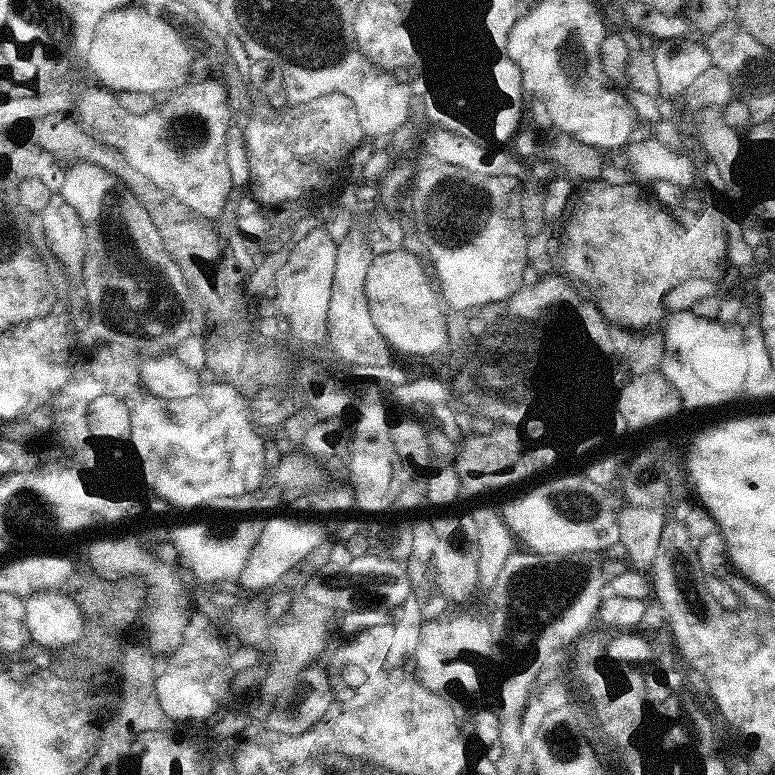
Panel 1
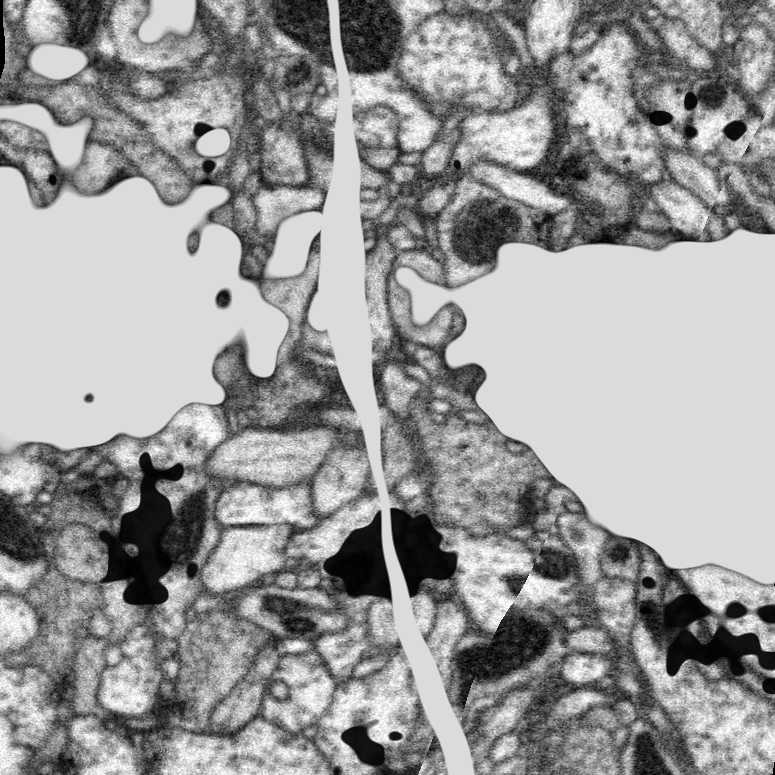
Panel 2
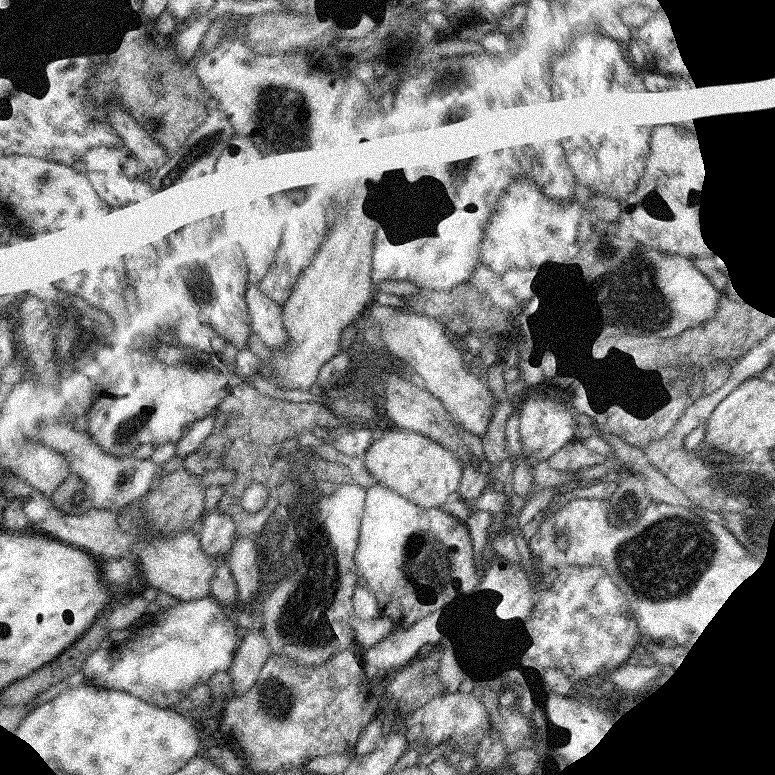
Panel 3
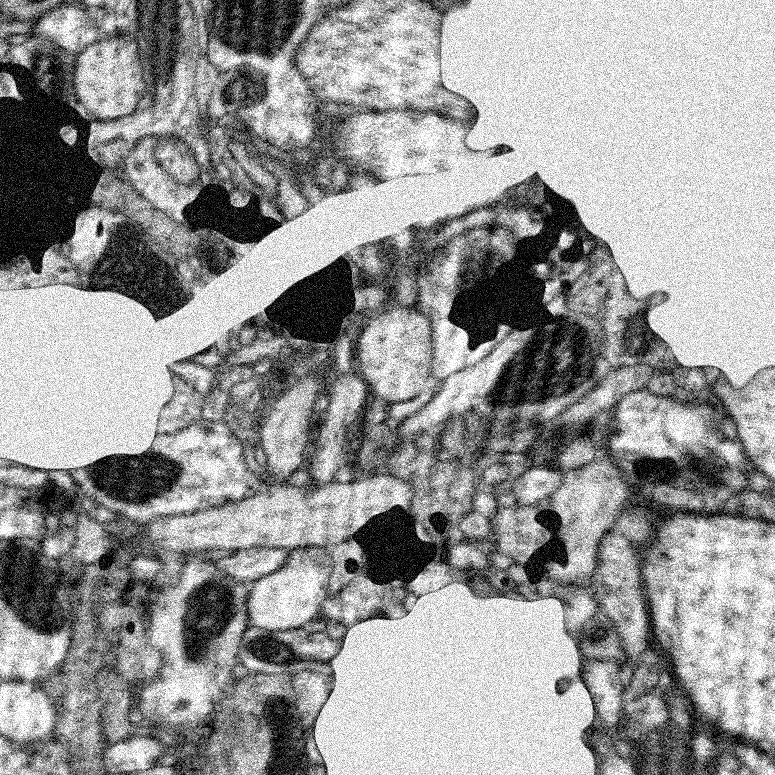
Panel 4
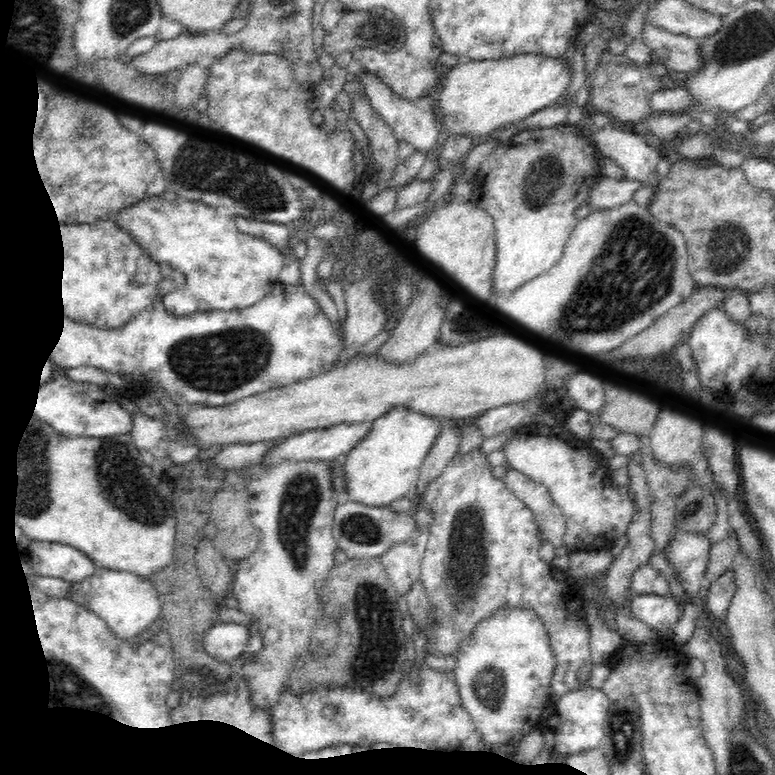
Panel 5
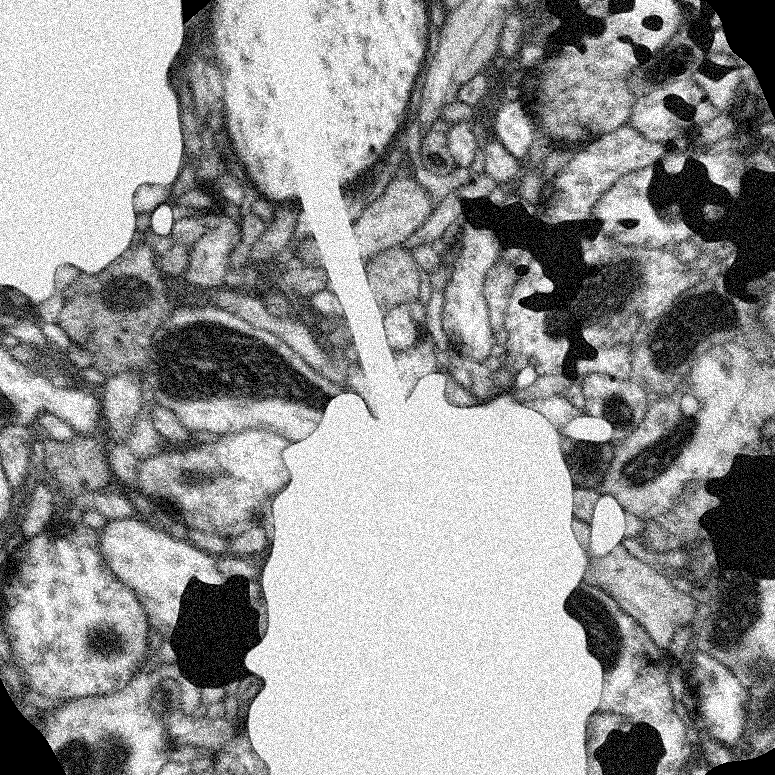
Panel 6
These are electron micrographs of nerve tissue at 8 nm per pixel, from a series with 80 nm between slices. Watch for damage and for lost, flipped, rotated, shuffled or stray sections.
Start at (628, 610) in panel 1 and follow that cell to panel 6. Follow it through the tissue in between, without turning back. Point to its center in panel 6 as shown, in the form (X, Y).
(513, 128)

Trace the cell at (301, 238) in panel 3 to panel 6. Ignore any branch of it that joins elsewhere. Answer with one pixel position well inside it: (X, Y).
(587, 504)

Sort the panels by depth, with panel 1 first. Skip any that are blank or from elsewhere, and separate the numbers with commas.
1, 2, 3, 4, 5, 6

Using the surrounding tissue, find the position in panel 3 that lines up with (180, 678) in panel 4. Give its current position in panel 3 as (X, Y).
(233, 55)

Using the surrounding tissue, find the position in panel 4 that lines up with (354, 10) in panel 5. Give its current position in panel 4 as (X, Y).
(225, 75)

